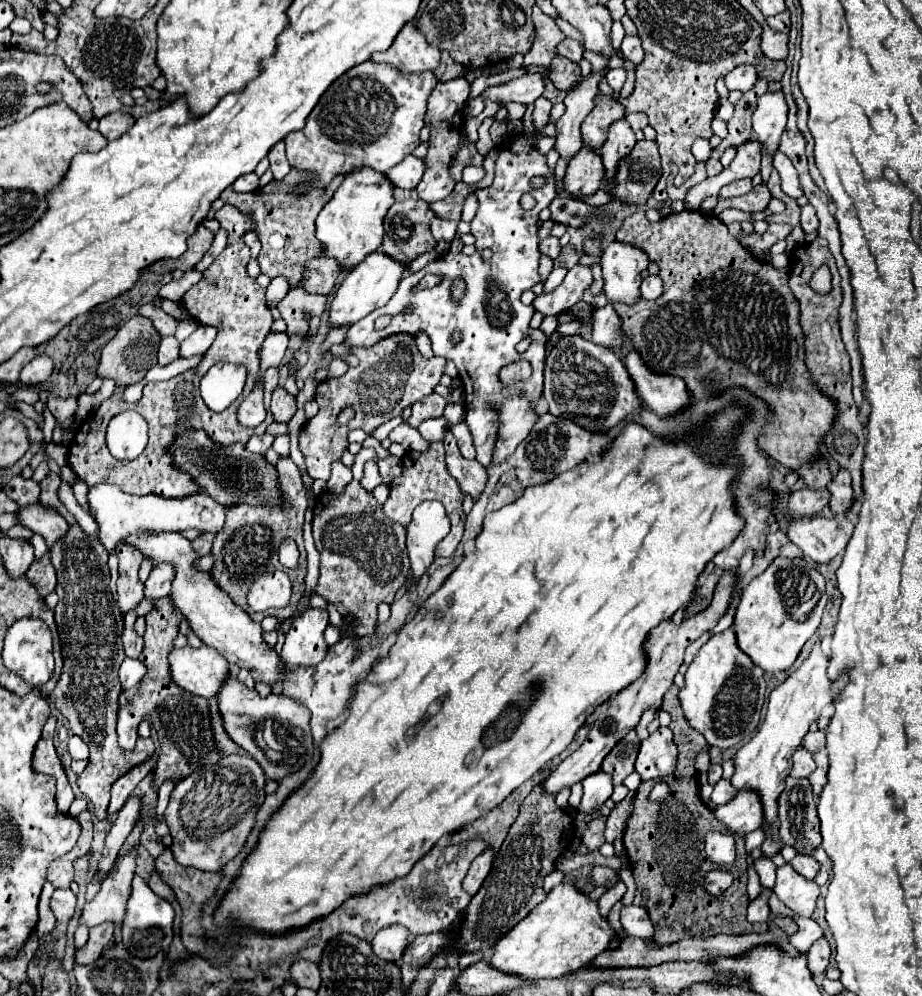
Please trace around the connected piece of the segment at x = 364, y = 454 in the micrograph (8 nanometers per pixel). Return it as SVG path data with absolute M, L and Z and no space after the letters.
M362 448L356 456L354 456L354 464L352 464L352 472L354 472L354 480L360 480L362 478L362 470L364 470L364 464L374 458L376 452L372 448Z

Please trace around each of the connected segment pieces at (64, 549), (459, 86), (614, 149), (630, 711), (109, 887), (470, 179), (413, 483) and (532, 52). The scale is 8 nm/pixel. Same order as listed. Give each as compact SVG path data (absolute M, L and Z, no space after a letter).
M50 472L50 476L44 482L40 482L42 488L40 502L46 506L56 506L58 512L70 524L66 538L56 542L56 546L52 546L50 550L52 564L58 574L56 592L60 600L54 614L56 614L56 626L58 626L62 658L64 658L62 676L50 700L70 722L70 730L74 734L82 736L86 742L92 742L96 736L100 736L100 752L90 752L88 766L78 776L78 788L86 798L92 800L94 814L100 820L106 820L112 784L120 776L124 776L130 768L148 760L154 754L154 742L152 738L138 738L132 750L124 750L118 744L116 722L118 722L118 708L120 708L118 696L122 692L118 680L118 668L126 656L122 646L124 618L110 592L110 568L106 564L108 552L104 550L104 546L100 546L96 538L86 536L78 526L78 522L74 520L74 516L68 514L68 510L58 500L58 486L60 486L60 476L54 472Z
M456 78L450 82L438 82L438 86L432 90L430 98L428 98L428 114L426 114L426 122L432 122L432 136L430 136L430 150L426 154L426 172L420 180L420 184L416 186L416 192L422 200L426 202L438 202L444 200L452 188L454 188L454 180L448 174L448 164L452 160L452 154L462 146L462 134L460 134L460 126L462 126L462 110L464 110L464 102L470 94L470 84L464 78Z
M626 118L616 120L610 126L608 140L600 148L600 156L602 156L604 166L606 166L606 180L612 178L612 174L616 174L616 166L618 166L620 158L630 154L634 144L636 144L636 136L634 136L628 120Z
M724 572L722 580L718 582L716 586L716 592L714 592L714 600L712 604L688 618L686 622L682 622L680 626L676 626L672 620L670 622L662 622L654 632L652 632L652 638L648 638L648 666L644 670L644 674L632 682L628 688L624 688L622 692L618 692L616 696L612 696L612 704L610 708L592 724L592 730L586 738L586 742L572 754L568 756L546 780L544 780L544 792L548 794L558 794L562 788L570 788L574 786L576 782L582 782L584 778L588 778L590 774L598 772L600 766L602 766L602 760L606 758L606 754L610 754L610 750L630 732L638 726L642 714L648 710L648 708L654 708L654 710L660 710L662 706L662 698L664 694L670 690L672 686L672 680L674 676L678 674L678 668L682 666L682 660L684 660L684 650L694 642L698 640L704 632L712 630L716 626L716 622L724 616L730 600L732 600L732 584L734 584L734 576L732 572Z
M136 850L118 860L114 872L102 882L102 888L96 894L96 898L84 906L80 916L82 926L94 928L104 922L122 922L136 868L134 860L136 860Z
M466 166L464 168L464 176L462 176L462 182L466 182L466 184L476 184L476 182L480 182L482 178L486 176L486 172L484 172L484 168L482 166Z
M434 442L430 446L428 452L414 452L408 450L404 454L404 470L398 478L392 480L390 484L390 494L388 500L382 504L382 512L392 520L398 522L402 526L408 526L408 522L412 520L412 512L414 508L424 502L424 500L438 500L446 506L448 518L452 522L452 528L446 536L446 540L442 540L446 544L446 556L452 556L456 546L460 544L462 538L462 530L464 530L464 512L462 512L462 492L458 482L448 474L446 470L446 462L444 462L444 446L442 442Z
M534 6L532 10L532 22L536 28L536 38L532 48L524 56L524 66L548 66L552 56L556 54L556 46L564 40L564 34L556 26L556 22L538 6Z

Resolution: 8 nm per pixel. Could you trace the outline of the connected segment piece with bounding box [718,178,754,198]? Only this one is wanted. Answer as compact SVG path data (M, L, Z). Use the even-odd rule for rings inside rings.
M752 178L748 180L740 180L740 182L732 182L732 184L728 184L728 186L724 186L722 190L720 190L720 194L718 196L726 196L726 198L732 198L732 196L742 196L742 194L748 194L750 190L752 190L754 186L752 186Z

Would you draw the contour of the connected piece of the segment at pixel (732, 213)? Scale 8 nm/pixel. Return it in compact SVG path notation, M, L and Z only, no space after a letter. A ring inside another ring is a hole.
M730 208L730 210L724 210L724 212L720 212L718 214L718 218L722 220L722 222L734 222L734 220L748 220L748 222L752 222L752 214L748 214L748 212L740 212L740 210L734 210L734 208Z

